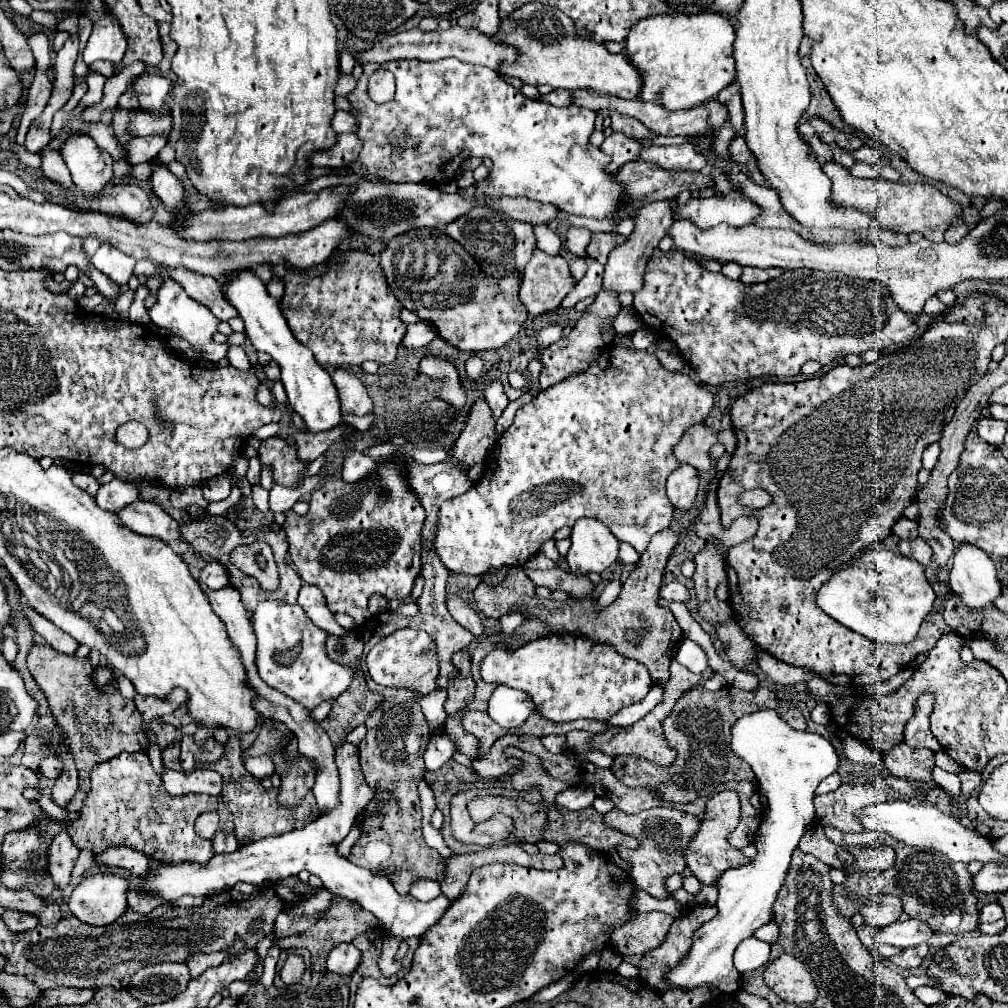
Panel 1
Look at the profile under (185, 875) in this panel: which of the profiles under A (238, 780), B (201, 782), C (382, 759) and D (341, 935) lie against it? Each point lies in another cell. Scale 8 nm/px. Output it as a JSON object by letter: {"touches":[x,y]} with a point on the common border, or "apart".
{"A":{"touches":[283,833]},"B":"apart","C":{"touches":[364,781]},"D":{"touches":[375,916]}}

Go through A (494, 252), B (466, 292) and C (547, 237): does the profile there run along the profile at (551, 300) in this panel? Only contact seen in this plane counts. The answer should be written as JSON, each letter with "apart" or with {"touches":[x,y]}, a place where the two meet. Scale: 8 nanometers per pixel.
{"A":{"touches":[529,259]},"B":{"touches":[518,294]},"C":{"touches":[546,252]}}

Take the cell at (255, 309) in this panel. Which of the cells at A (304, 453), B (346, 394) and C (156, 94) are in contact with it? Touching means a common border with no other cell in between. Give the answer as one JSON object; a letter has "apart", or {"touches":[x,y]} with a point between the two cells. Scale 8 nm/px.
{"A":{"touches":[322,432]},"B":{"touches":[337,391]},"C":"apart"}

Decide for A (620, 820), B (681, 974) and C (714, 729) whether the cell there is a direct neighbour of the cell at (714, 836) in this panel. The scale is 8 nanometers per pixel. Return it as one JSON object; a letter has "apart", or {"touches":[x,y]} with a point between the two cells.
{"A":{"touches":[687,847]},"B":{"touches":[727,869]},"C":{"touches":[714,792]}}

